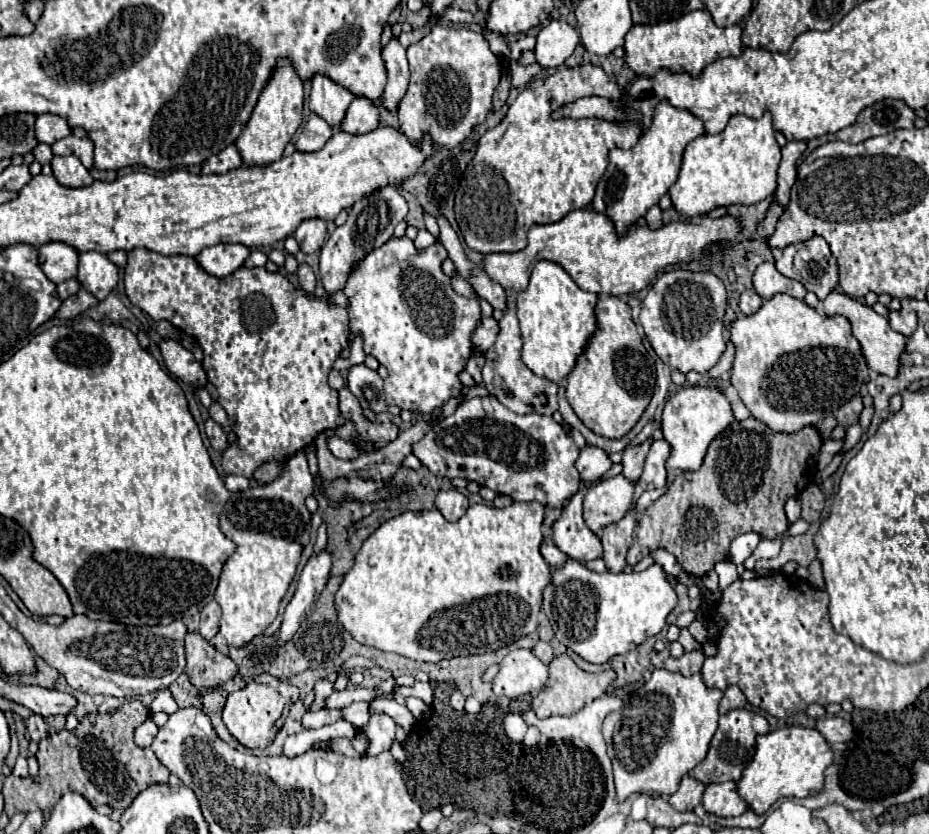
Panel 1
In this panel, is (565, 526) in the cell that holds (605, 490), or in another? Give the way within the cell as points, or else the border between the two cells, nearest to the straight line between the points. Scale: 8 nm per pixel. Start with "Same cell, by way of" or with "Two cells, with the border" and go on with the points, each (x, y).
Two cells, with the border (588, 485), (586, 494), (583, 498), (583, 518), (586, 522), (586, 525), (595, 534), (597, 534)

